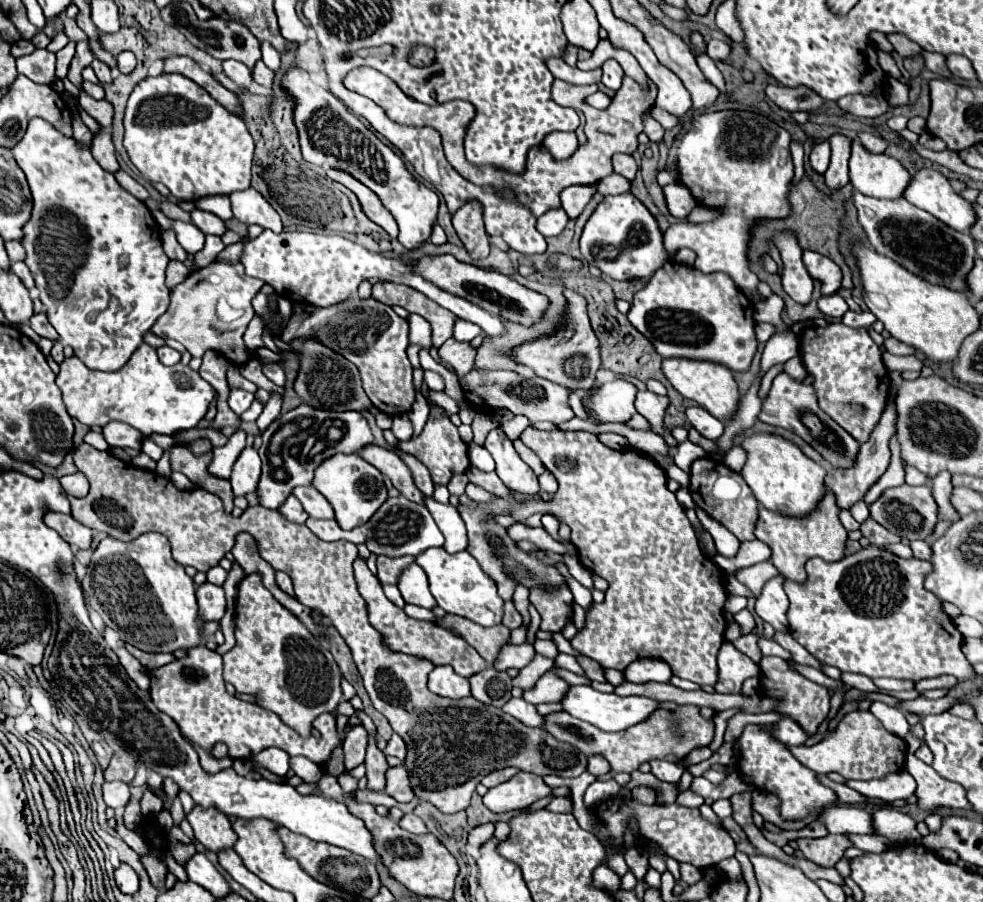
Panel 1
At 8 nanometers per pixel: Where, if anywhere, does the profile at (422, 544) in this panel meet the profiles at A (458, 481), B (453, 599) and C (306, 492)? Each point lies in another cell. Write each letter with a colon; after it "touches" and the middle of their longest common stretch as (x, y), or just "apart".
A: apart
B: touches (429, 547)
C: touches (320, 518)

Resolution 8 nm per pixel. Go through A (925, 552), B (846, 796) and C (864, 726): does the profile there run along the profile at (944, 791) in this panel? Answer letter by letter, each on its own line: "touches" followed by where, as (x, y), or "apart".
A: apart
B: apart
C: touches (903, 760)

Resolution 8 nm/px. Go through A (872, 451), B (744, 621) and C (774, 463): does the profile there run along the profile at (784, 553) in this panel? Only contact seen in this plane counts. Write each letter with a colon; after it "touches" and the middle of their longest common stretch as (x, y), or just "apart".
A: touches (834, 497)
B: apart
C: touches (795, 517)

